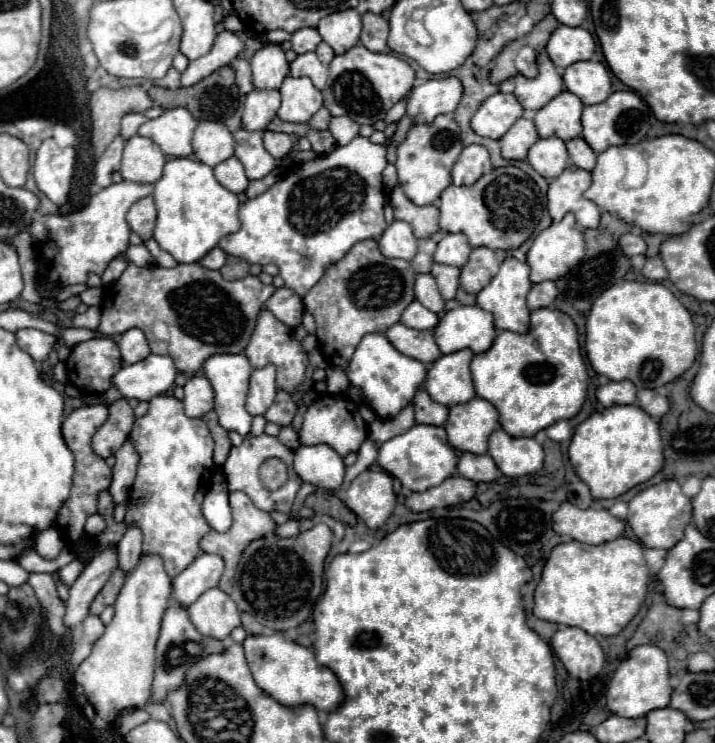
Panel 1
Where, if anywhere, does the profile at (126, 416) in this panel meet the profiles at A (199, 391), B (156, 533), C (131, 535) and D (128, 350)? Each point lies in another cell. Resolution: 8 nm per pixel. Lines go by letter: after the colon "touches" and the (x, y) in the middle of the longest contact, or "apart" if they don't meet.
A: apart
B: touches (131, 428)
C: apart
D: apart

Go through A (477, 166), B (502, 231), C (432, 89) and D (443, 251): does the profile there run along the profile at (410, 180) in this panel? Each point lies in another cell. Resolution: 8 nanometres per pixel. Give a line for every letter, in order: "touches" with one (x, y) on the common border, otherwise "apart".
A: touches (454, 164)
B: touches (442, 192)
C: touches (433, 119)
D: apart

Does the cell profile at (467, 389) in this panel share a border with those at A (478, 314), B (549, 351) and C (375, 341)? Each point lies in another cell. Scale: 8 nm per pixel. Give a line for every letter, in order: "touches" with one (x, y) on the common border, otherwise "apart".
A: touches (460, 349)
B: touches (471, 376)
C: touches (424, 378)

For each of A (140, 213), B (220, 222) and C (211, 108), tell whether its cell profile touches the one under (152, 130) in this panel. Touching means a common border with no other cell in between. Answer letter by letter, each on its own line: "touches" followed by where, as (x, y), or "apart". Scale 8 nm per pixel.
A: apart
B: touches (179, 157)
C: touches (183, 108)

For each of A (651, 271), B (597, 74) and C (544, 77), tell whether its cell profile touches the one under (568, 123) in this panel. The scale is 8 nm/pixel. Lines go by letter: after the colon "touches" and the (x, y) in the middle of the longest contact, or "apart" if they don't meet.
A: apart
B: touches (575, 96)
C: touches (548, 102)

